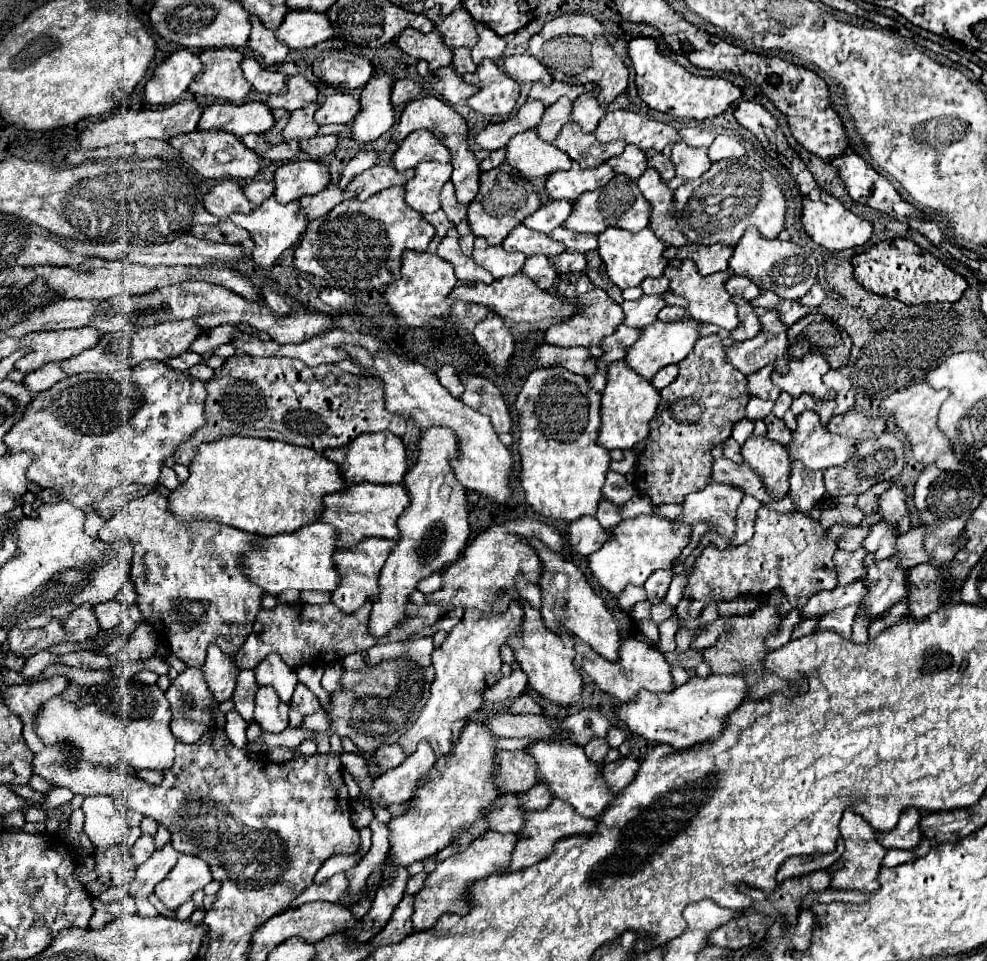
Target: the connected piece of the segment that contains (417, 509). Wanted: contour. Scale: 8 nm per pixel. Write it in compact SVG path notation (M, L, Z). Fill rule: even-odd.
M433 427L421 433L419 439L419 457L415 467L405 475L405 487L411 495L409 507L397 521L401 531L399 543L393 547L389 559L385 561L379 577L381 597L373 603L373 611L369 617L369 633L373 637L385 637L393 627L397 627L405 619L405 609L411 605L411 593L417 591L419 581L427 579L431 573L449 567L459 559L461 551L469 541L469 509L465 487L455 479L451 459L459 453L457 435L445 427ZM447 485L451 493L447 499L439 495L441 487Z

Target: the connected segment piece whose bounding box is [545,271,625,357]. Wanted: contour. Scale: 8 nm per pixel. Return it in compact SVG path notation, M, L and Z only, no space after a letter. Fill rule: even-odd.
M567 273L565 277L559 277L559 283L557 283L557 293L563 295L565 299L569 301L575 301L579 303L579 309L573 317L567 317L565 321L561 323L555 323L547 329L545 333L545 341L549 345L559 345L559 347L575 347L575 345L583 345L591 351L593 357L601 357L601 341L611 335L615 331L617 325L623 323L625 315L623 315L623 309L621 305L617 305L603 289L595 287L587 273Z

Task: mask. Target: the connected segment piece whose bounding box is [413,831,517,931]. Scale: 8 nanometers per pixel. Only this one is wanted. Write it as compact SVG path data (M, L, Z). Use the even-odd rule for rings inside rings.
M487 831L485 835L473 839L471 847L467 851L461 851L441 863L437 863L435 871L429 873L425 879L423 889L415 895L415 907L413 907L413 927L417 931L425 931L435 925L435 921L445 915L445 913L457 913L465 915L471 909L471 899L469 899L469 885L473 885L479 879L485 879L493 873L503 873L509 869L511 863L511 853L517 843L517 835L513 833L495 833Z

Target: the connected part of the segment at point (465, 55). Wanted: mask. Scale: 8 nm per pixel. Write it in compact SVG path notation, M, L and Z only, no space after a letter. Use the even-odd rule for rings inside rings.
M465 47L453 49L453 67L455 67L455 71L457 71L459 75L477 71L477 65L471 61L471 51L465 49Z

